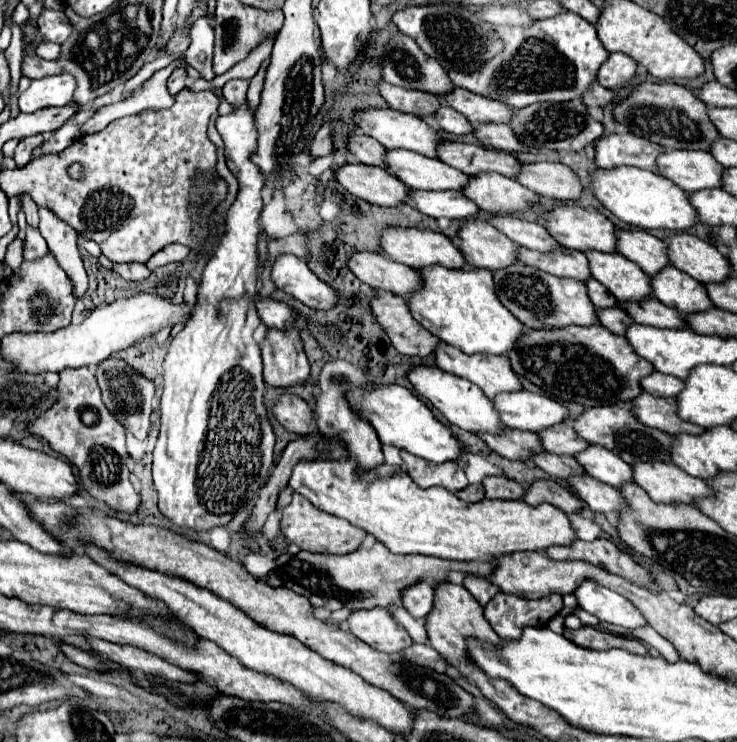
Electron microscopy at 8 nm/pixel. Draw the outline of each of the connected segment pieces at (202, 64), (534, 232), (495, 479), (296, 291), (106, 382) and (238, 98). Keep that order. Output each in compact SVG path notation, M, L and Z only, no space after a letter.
M200 16L200 20L196 20L192 24L192 32L190 32L192 44L186 50L186 60L190 62L192 68L196 68L200 72L202 78L212 80L216 74L212 72L212 46L214 46L214 32L208 24L206 16Z
M496 216L490 220L492 226L496 226L502 234L506 234L510 240L514 240L518 246L536 250L536 252L556 252L564 250L562 244L552 240L550 232L534 222L514 218L514 216Z
M486 476L482 480L486 498L500 498L500 500L518 500L524 496L524 488L506 476Z
M284 254L272 268L274 284L298 298L312 310L328 310L336 306L336 288L320 282L320 278L308 268L308 264L292 254Z
M110 356L108 360L104 360L96 368L96 380L98 380L98 386L102 390L104 406L112 412L112 416L116 416L116 420L128 432L132 432L138 440L142 440L144 436L148 436L152 398L154 398L154 390L156 390L154 382L148 380L148 378L144 378L144 374L136 372L130 364L126 364L122 358L116 358L116 356Z
M230 80L224 84L222 88L222 94L224 98L232 104L232 106L242 106L246 104L246 90L248 90L248 84L250 80Z

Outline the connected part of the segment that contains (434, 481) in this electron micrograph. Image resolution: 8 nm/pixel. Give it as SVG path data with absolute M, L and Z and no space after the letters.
M400 452L406 472L410 478L420 486L420 488L432 488L432 486L442 486L450 492L458 492L468 486L466 474L460 468L456 460L444 462L444 464L432 464L420 456L412 456L410 452Z

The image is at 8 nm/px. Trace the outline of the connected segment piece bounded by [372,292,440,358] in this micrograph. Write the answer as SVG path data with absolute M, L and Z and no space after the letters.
M382 292L372 300L372 312L400 354L428 358L436 350L440 340L412 316L406 298Z

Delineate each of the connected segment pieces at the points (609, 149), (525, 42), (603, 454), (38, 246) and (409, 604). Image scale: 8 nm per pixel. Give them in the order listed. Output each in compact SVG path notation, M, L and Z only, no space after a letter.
M610 134L596 142L596 166L610 170L618 166L636 166L660 174L656 168L658 156L664 152L658 144L636 134Z
M562 12L560 16L538 20L530 28L520 26L496 26L498 36L504 40L504 52L486 62L474 74L450 70L450 78L458 88L468 88L476 94L502 100L512 108L524 108L534 102L568 102L582 100L592 84L596 84L596 72L608 60L610 52L600 44L596 26L582 16Z
M592 444L584 452L576 454L576 460L586 468L586 472L592 478L604 484L610 484L614 488L622 488L624 484L634 482L632 468L624 460L620 460L616 454L612 454L610 450L598 444Z
M28 226L28 232L26 232L26 250L24 250L24 260L34 260L34 258L40 258L40 256L46 256L46 252L48 252L46 240L40 236L38 230L34 230L34 228Z
M420 582L420 584L412 584L412 588L404 588L404 596L400 598L404 608L414 618L424 618L432 608L432 596L434 596L432 586L428 582Z

